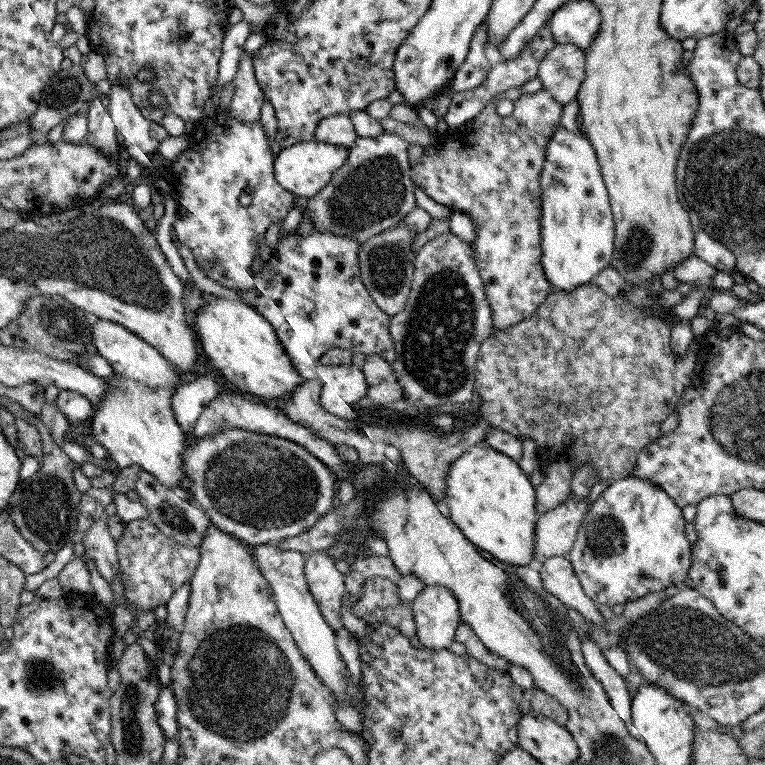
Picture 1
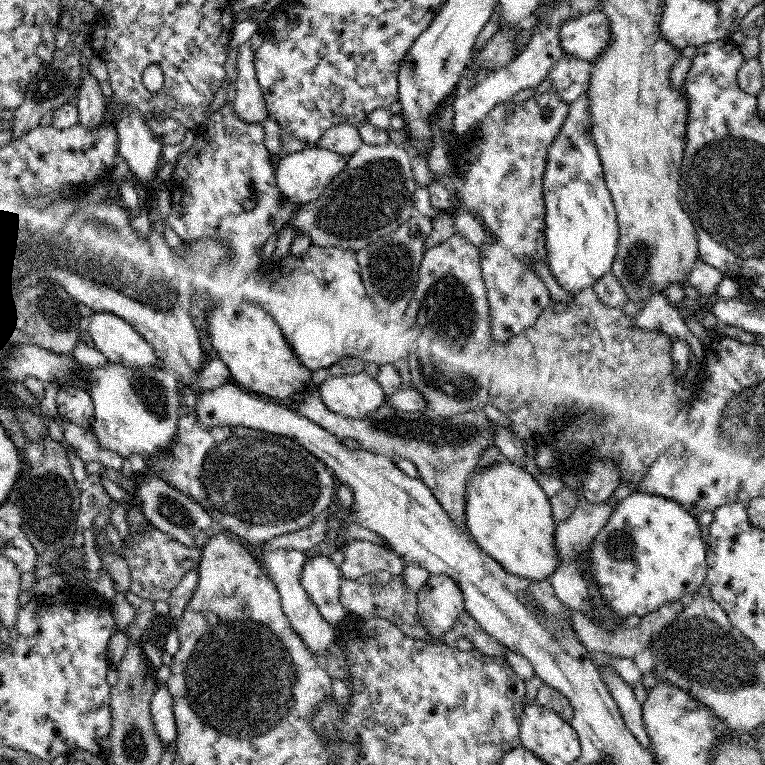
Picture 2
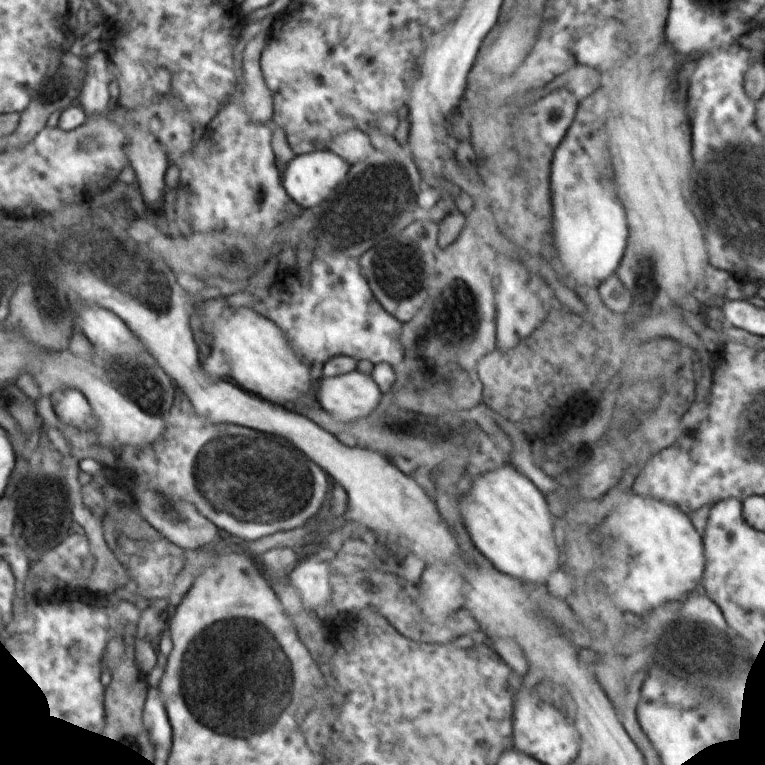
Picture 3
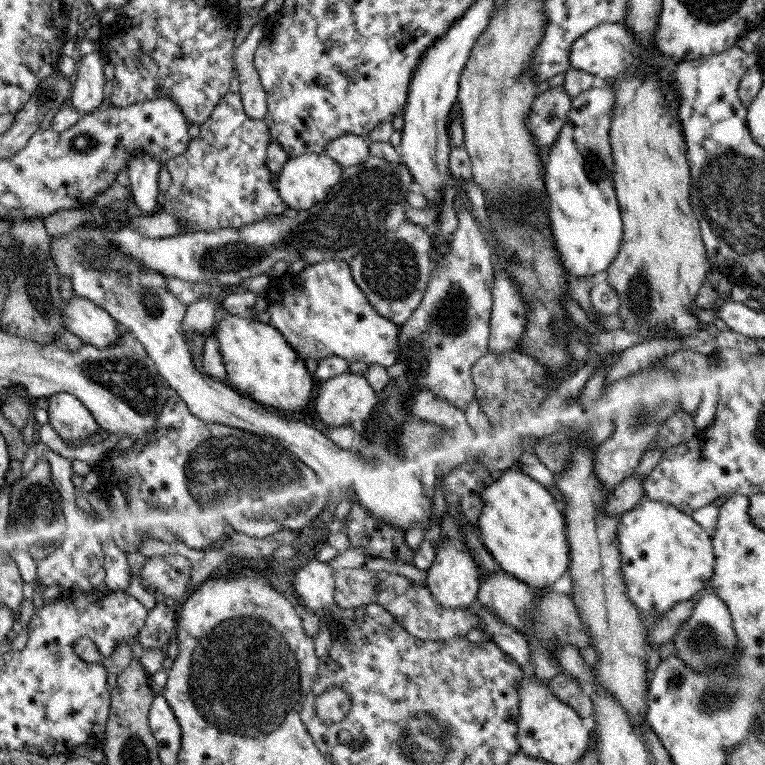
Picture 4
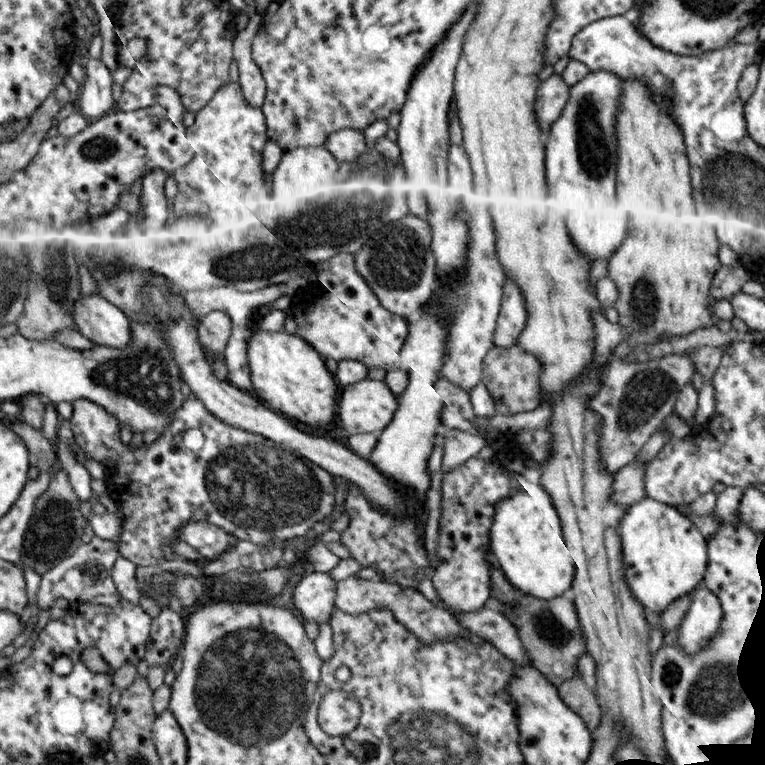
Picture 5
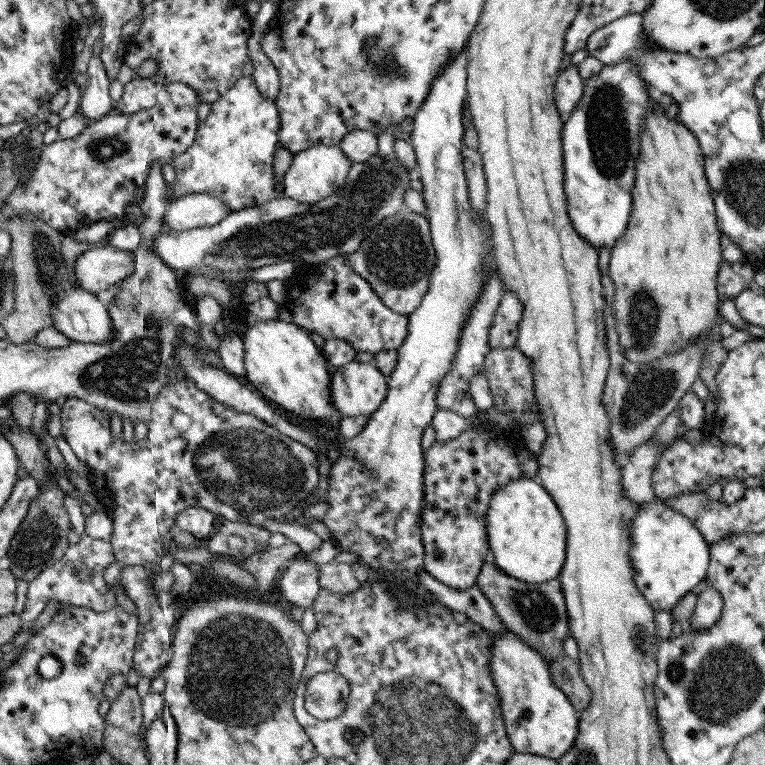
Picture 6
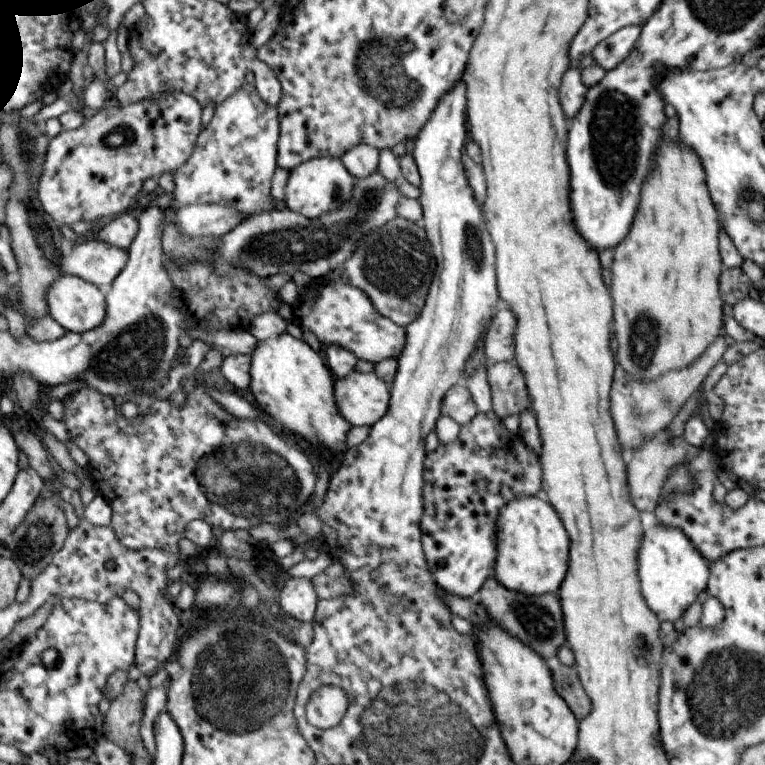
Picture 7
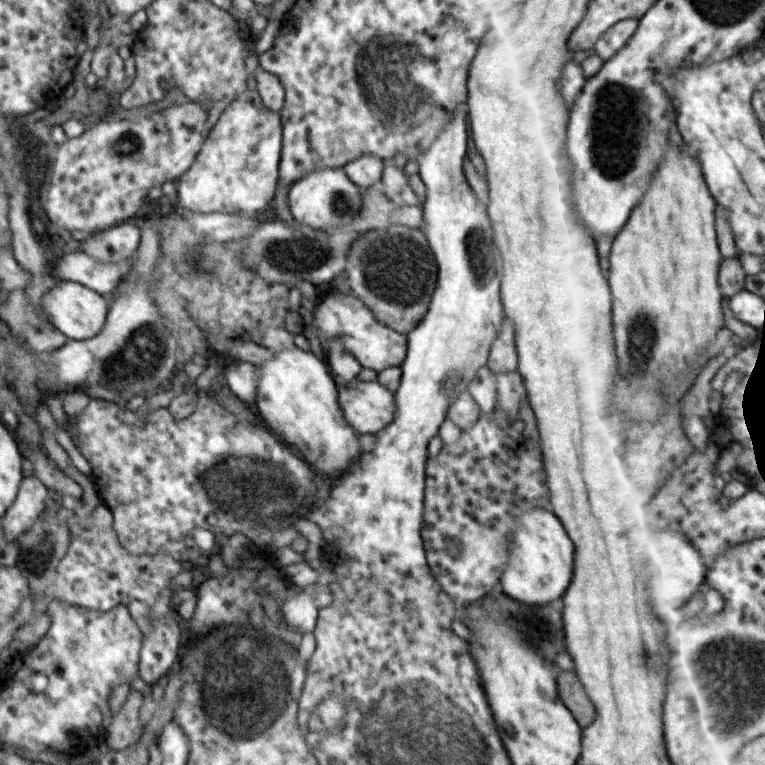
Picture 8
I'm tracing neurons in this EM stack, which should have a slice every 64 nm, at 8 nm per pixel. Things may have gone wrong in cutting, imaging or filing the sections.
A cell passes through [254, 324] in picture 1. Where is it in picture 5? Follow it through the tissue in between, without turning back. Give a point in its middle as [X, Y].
[290, 376]

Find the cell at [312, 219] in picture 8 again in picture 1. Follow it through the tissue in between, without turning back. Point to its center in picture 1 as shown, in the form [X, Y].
[304, 170]

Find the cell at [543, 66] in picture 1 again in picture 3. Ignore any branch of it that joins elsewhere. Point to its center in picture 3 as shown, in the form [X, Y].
[581, 80]

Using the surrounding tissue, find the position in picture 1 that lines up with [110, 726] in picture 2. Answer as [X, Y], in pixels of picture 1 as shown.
[110, 731]

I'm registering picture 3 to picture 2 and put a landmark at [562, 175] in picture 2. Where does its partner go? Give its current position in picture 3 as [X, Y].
[568, 177]

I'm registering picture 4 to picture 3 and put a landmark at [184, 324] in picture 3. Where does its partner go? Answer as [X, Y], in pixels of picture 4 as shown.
[177, 325]

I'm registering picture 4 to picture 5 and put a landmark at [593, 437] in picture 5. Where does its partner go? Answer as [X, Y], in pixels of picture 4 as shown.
[601, 442]

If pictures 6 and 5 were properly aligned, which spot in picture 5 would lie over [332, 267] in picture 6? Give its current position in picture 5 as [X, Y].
[331, 270]

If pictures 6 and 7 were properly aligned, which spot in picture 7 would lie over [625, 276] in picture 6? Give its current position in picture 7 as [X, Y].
[625, 286]

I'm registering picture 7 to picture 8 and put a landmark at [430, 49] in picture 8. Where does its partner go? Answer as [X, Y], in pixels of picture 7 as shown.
[428, 41]

